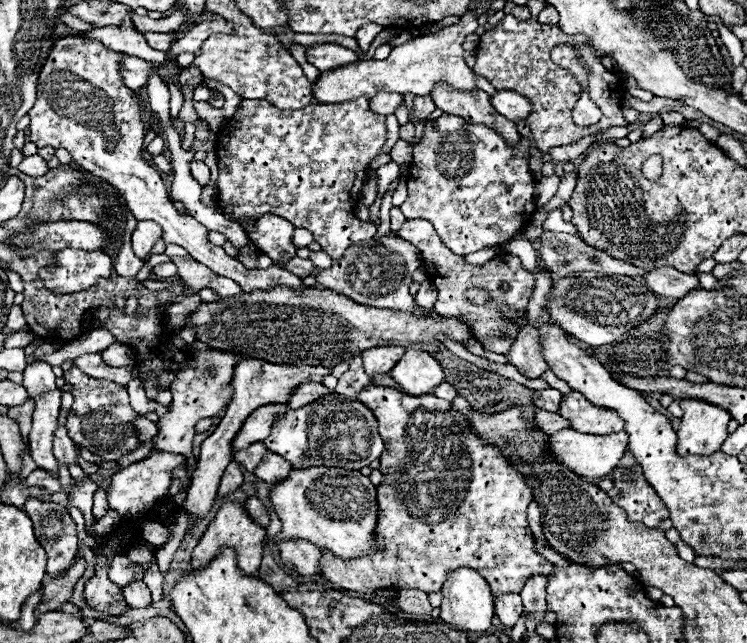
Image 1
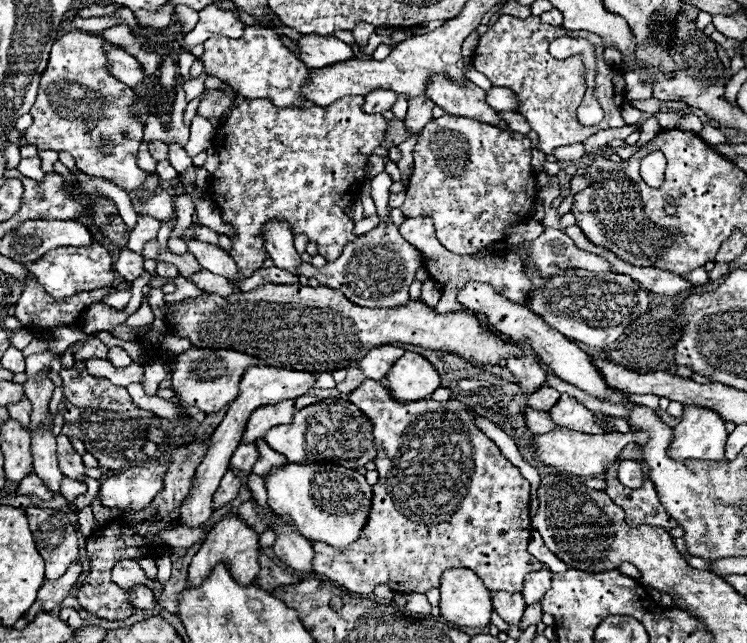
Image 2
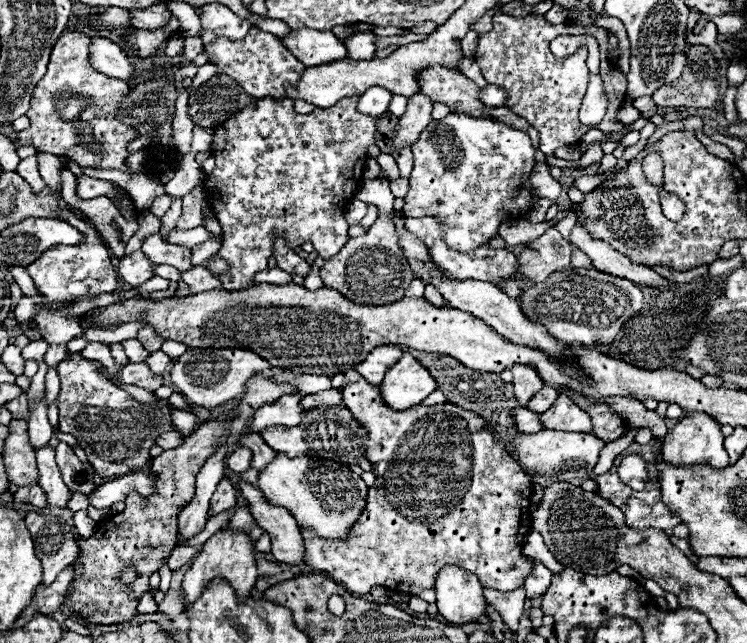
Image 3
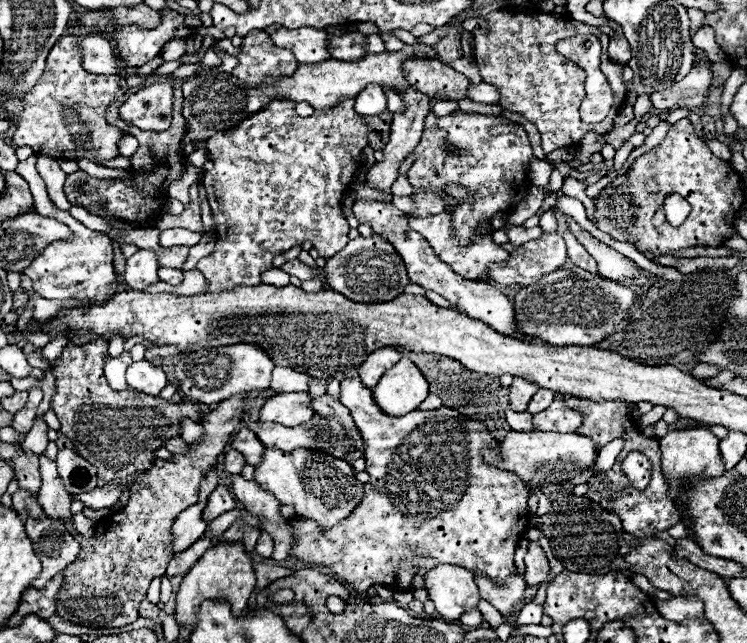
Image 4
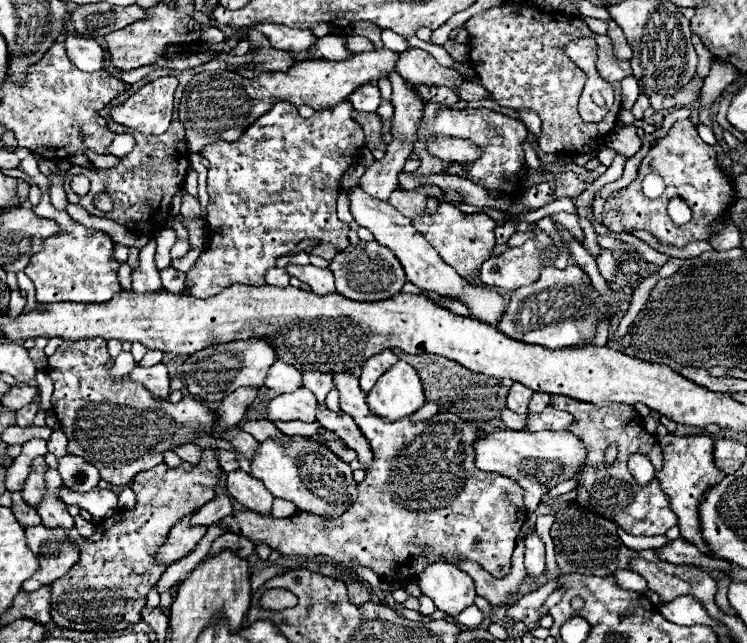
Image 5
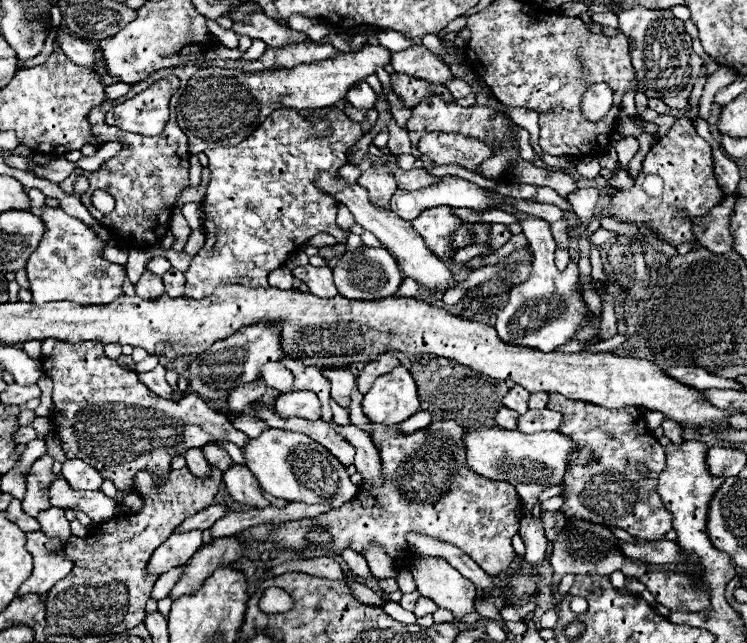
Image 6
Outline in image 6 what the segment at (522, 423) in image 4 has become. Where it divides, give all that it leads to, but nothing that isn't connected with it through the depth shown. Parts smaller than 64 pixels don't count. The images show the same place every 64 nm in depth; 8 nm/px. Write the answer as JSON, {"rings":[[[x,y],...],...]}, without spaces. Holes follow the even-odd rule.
{"rings":[[[500,408],[496,412],[496,416],[494,416],[494,422],[496,422],[496,426],[510,430],[510,428],[516,428],[516,416],[518,414],[512,412],[512,410],[508,410],[508,408]]]}

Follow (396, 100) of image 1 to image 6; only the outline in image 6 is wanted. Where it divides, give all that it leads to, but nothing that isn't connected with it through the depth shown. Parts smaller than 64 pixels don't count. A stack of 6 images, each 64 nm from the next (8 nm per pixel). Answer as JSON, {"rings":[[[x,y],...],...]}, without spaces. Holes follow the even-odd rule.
{"rings":[[[360,82],[360,84],[356,84],[352,90],[348,90],[346,100],[348,100],[354,108],[372,110],[374,104],[376,104],[376,94],[374,94],[374,90],[372,90],[366,82]]]}

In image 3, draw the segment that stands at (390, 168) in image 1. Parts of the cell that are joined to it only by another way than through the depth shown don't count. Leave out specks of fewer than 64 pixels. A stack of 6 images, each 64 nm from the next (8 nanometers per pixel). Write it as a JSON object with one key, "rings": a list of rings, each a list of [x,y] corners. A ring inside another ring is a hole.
{"rings":[[[384,180],[364,182],[364,186],[356,192],[354,198],[368,200],[370,204],[374,204],[378,208],[380,218],[372,224],[372,228],[364,236],[350,238],[348,244],[334,258],[327,260],[320,269],[320,277],[324,280],[324,286],[336,288],[338,292],[342,292],[348,300],[356,304],[366,304],[366,306],[392,304],[404,296],[404,290],[412,282],[412,270],[410,270],[408,258],[398,246],[398,236],[390,218],[394,196],[388,186],[390,182],[384,182]]]}

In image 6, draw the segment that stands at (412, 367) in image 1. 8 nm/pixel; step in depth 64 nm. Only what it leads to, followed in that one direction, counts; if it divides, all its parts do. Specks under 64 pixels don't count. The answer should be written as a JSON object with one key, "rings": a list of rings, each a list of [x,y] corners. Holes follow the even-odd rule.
{"rings":[[[404,366],[380,376],[362,400],[364,414],[384,426],[394,426],[408,420],[420,410],[416,384]]]}

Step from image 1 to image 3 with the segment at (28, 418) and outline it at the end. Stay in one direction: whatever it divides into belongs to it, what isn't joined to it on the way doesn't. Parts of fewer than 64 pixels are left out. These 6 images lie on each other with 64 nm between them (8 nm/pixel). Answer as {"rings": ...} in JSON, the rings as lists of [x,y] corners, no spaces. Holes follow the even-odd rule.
{"rings":[[[26,394],[6,402],[6,408],[12,412],[12,416],[26,416],[28,414],[28,398],[26,398]]]}

